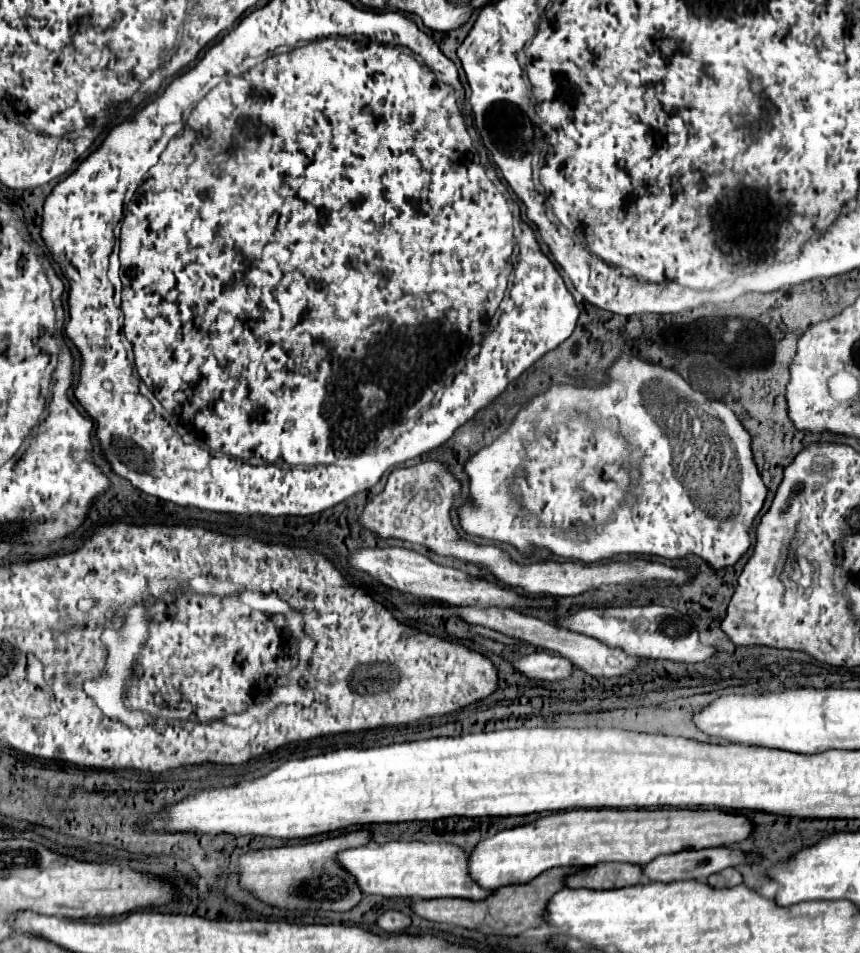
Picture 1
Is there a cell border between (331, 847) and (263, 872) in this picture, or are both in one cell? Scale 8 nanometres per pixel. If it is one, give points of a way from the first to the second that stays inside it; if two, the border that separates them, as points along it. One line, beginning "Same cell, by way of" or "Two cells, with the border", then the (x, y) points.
Same cell, by way of (295, 865)

